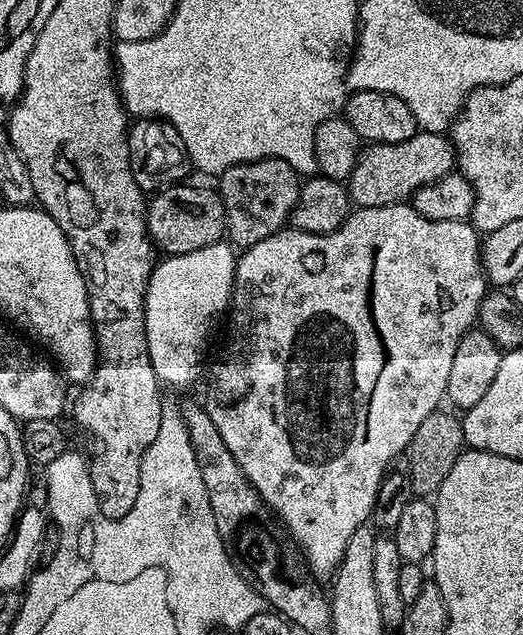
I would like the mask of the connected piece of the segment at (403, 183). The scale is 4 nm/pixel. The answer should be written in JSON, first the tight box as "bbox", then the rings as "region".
{"bbox":[345,132,457,207],"region":[[[420,132],[401,144],[368,145],[355,161],[353,172],[345,179],[347,194],[356,207],[403,204],[423,186],[452,173],[457,166],[455,147],[443,134]]]}

